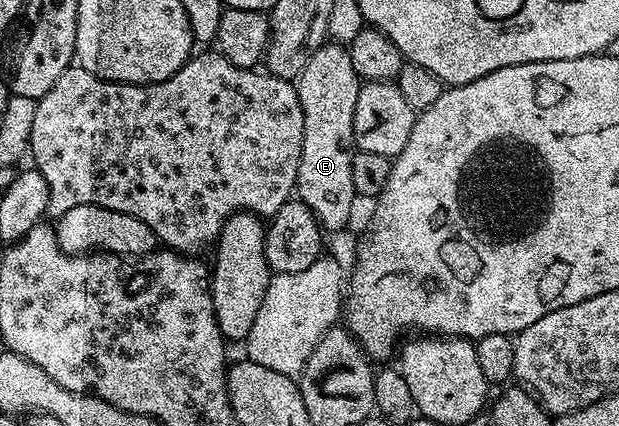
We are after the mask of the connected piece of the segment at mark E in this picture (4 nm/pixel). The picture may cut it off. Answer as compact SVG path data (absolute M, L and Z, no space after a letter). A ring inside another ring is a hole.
M325 42L306 62L295 81L296 93L302 102L302 158L298 162L298 178L295 195L310 211L316 213L321 229L325 233L340 232L352 216L352 203L358 200L354 186L354 166L352 154L356 148L354 138L354 106L358 106L358 94L362 81L354 70L347 47L335 42Z

